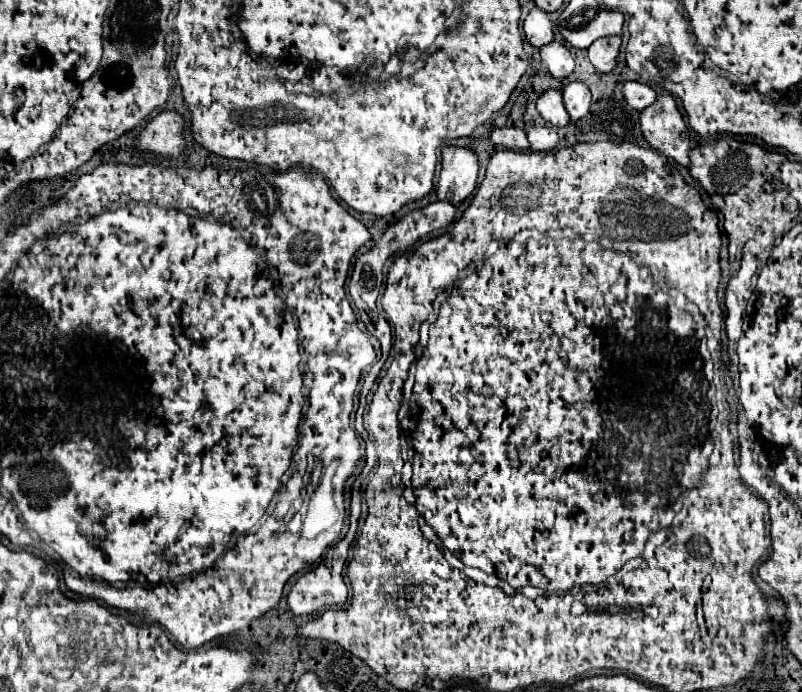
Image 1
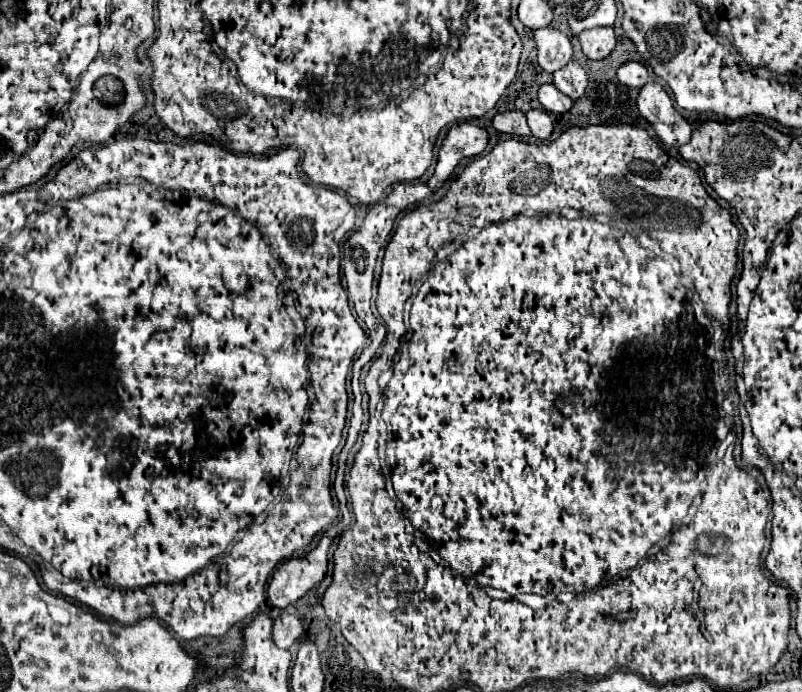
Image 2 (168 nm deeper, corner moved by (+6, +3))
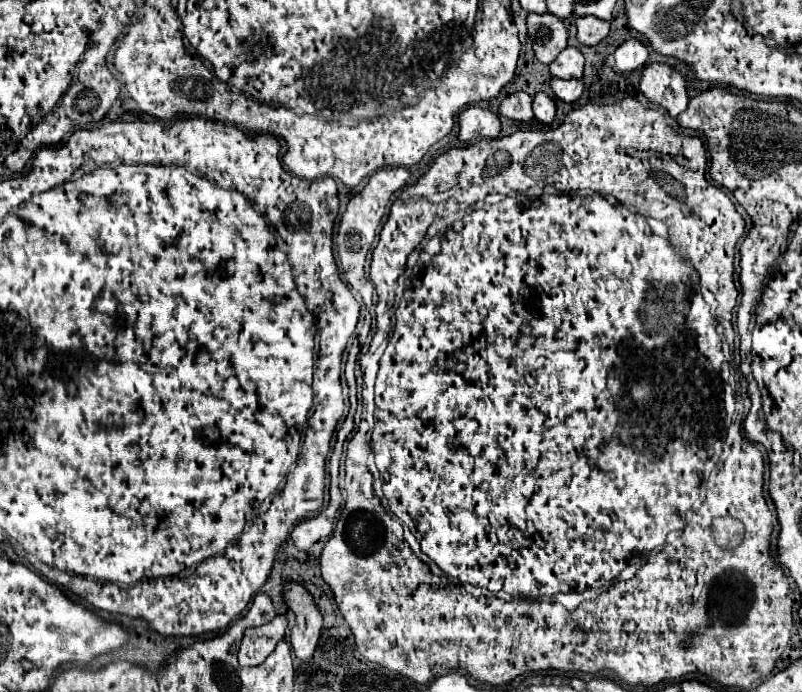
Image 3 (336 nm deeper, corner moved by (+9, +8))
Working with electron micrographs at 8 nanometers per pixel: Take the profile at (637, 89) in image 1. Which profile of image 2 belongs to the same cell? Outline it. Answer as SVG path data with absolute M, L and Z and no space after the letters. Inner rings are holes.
M626 62L618 68L618 80L630 88L642 88L648 82L648 70L642 62Z

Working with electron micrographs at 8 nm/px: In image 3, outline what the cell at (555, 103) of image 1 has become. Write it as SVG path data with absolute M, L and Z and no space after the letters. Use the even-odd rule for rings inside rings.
M551 79L549 85L551 85L555 97L565 103L577 101L583 93L583 81L577 81L577 79Z

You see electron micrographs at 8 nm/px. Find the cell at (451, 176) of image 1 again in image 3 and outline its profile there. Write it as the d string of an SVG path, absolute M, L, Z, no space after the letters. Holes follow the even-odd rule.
M469 107L459 115L459 135L457 139L467 143L475 139L495 139L501 131L499 115L489 109Z

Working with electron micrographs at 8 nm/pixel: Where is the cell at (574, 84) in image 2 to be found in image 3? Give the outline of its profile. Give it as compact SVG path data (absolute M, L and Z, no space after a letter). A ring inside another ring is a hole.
M567 47L561 55L549 65L551 75L559 79L583 79L583 55L577 47Z

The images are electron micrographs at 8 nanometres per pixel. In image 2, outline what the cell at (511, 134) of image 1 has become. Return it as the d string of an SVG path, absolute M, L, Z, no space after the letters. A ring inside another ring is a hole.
M510 110L510 112L500 112L492 120L494 128L504 134L518 134L518 136L530 136L530 128L526 124L526 114L520 110Z

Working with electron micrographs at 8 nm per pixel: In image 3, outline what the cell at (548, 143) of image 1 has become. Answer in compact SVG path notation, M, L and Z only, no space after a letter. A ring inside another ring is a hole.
M537 93L533 97L533 115L539 123L551 125L553 117L555 117L555 101L551 97L547 97L545 93Z

